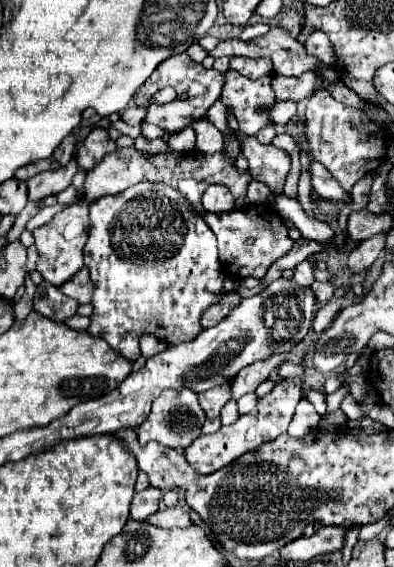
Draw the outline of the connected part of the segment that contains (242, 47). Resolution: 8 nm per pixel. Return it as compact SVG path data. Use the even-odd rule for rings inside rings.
M279 26L271 28L271 30L267 32L267 36L261 36L261 38L251 40L251 42L243 42L243 40L239 40L239 38L221 40L221 42L217 44L217 48L211 50L209 54L211 54L213 58L219 58L219 56L229 56L229 58L231 58L231 56L245 56L245 58L269 56L269 58L273 60L273 70L275 70L275 74L299 76L299 74L303 74L303 72L307 72L307 70L323 70L323 76L325 76L329 82L335 82L335 80L337 80L337 74L335 74L333 68L323 66L323 64L321 64L317 58L313 58L313 56L307 56L303 44L297 42L287 30L283 30L283 28L279 28Z

